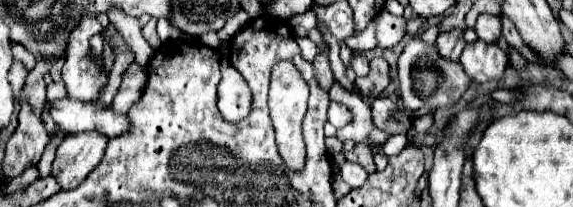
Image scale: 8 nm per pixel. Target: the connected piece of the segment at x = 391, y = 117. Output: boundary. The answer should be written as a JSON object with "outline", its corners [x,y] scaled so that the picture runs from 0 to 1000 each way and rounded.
{"outline":[[[654,469],[647,488],[647,536],[651,536],[654,614],[672,633],[675,652],[710,643],[717,614],[714,546],[700,536],[700,517],[689,488],[682,488],[679,469]]]}

